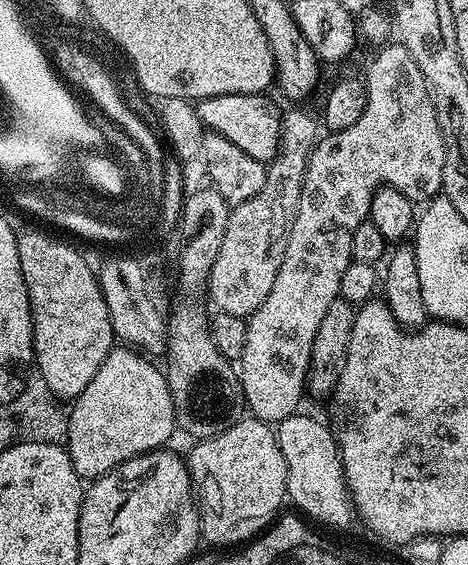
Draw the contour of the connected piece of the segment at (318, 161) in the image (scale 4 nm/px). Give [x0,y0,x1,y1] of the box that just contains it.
[238,43,444,423]

